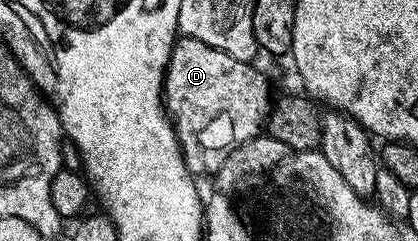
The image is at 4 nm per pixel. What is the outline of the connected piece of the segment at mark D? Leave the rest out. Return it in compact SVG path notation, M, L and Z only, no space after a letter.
M177 37L168 67L164 70L164 109L168 111L170 125L176 130L178 149L184 154L184 162L194 176L215 175L236 148L246 144L249 137L262 134L256 126L263 127L267 123L274 94L268 91L267 76L254 67L252 62L239 62L218 48L210 48L210 44L202 44L202 40Z

